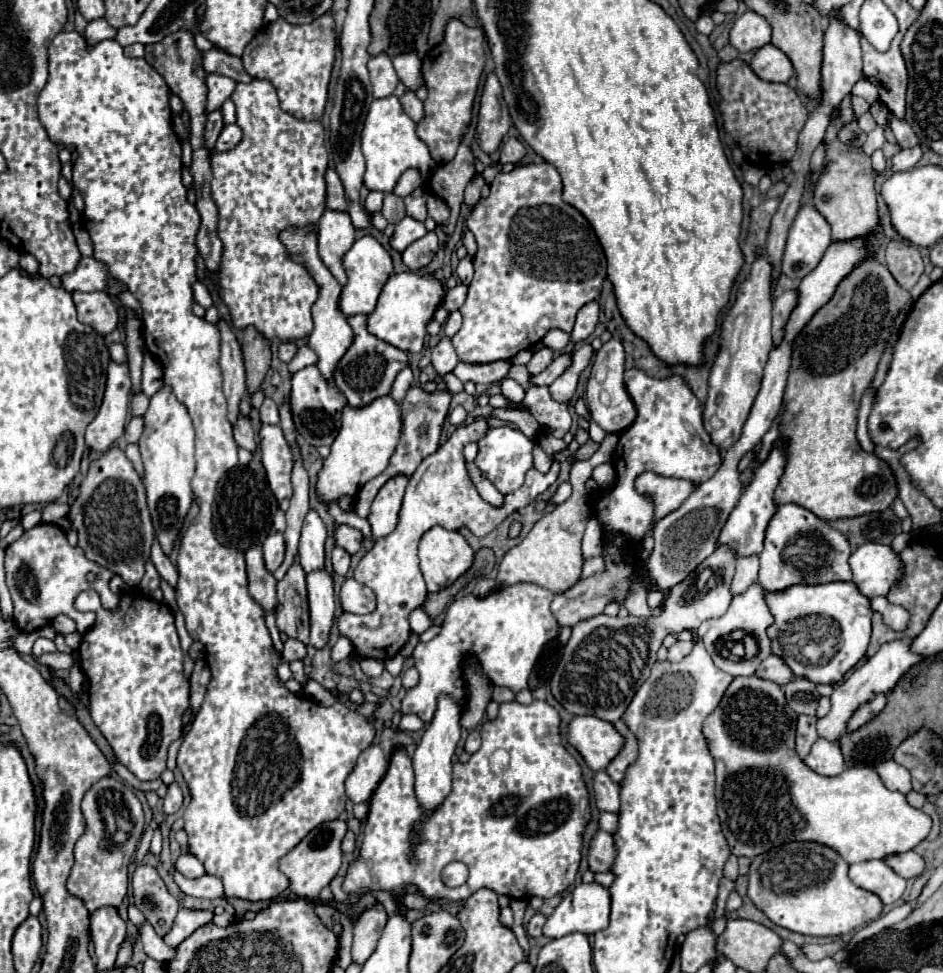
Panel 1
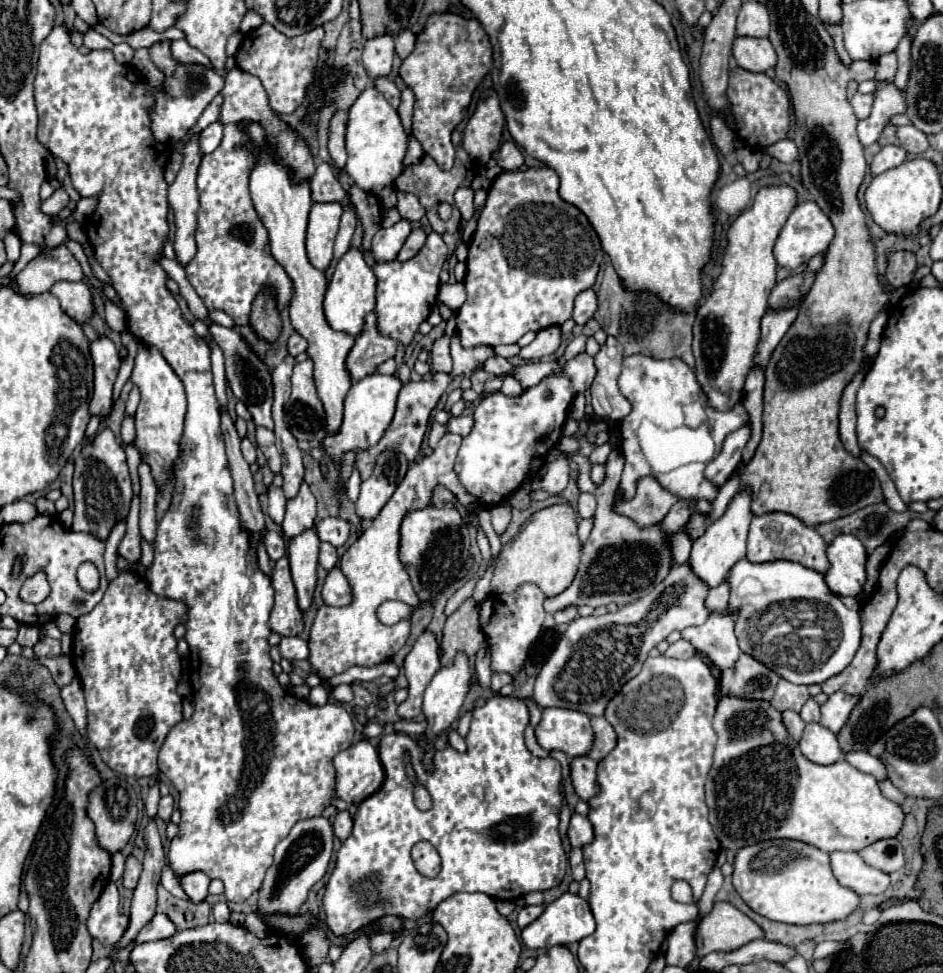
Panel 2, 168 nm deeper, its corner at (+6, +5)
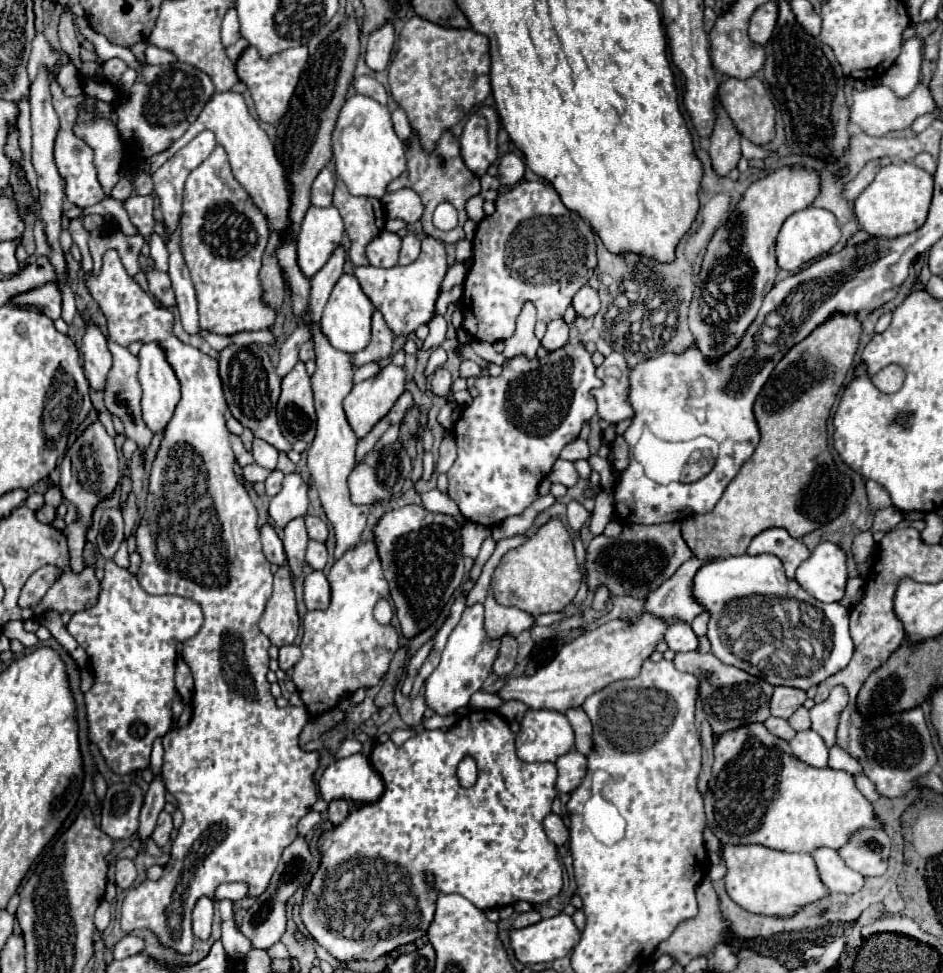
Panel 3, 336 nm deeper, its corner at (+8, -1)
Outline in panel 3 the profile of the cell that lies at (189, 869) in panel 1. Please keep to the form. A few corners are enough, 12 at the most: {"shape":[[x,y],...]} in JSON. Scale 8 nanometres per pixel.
{"shape":[[199,899],[193,909],[193,933],[207,941],[213,925],[213,901]]}

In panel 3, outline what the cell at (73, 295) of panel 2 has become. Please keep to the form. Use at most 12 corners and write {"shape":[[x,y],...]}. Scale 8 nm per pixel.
{"shape":[[55,283],[29,289],[9,305],[37,307],[51,319],[61,317],[61,293]]}

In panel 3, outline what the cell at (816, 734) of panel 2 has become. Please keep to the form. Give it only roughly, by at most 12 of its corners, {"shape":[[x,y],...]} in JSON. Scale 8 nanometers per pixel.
{"shape":[[811,729],[789,741],[793,755],[811,767],[827,765],[829,749]]}

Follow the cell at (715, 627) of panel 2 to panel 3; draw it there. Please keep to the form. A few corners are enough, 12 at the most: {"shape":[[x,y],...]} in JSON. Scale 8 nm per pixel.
{"shape":[[671,623],[665,633],[669,649],[695,651],[697,637],[687,623]]}

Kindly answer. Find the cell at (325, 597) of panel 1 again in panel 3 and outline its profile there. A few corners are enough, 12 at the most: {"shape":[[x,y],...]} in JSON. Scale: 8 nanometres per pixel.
{"shape":[[303,517],[285,525],[283,545],[293,575],[305,565]]}

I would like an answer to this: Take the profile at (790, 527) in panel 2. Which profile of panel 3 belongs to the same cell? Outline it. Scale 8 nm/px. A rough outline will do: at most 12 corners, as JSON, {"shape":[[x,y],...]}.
{"shape":[[767,529],[751,541],[749,555],[779,557],[785,575],[811,555],[785,529]]}

